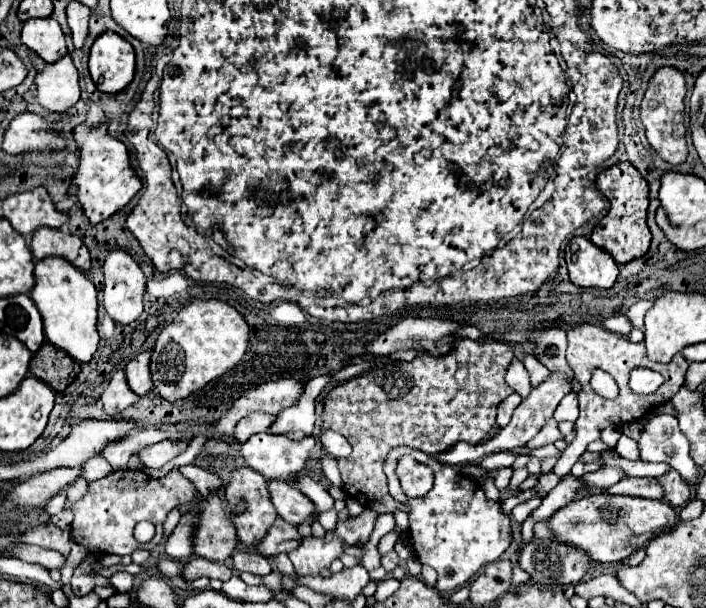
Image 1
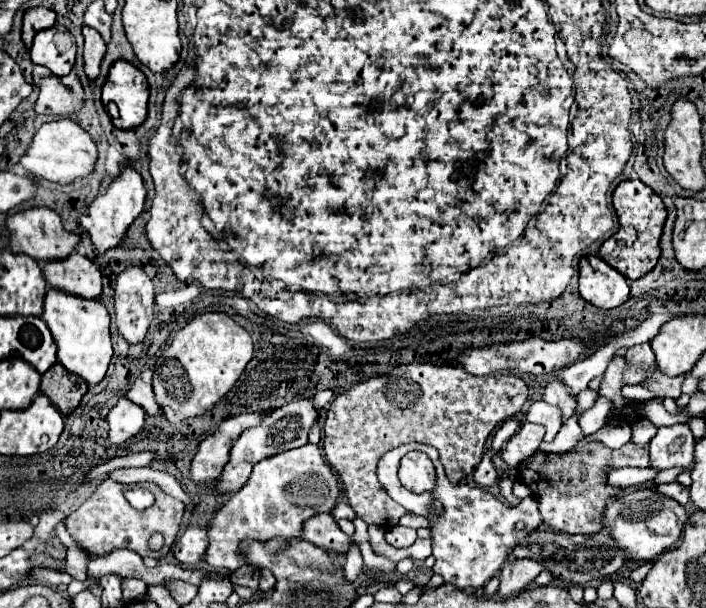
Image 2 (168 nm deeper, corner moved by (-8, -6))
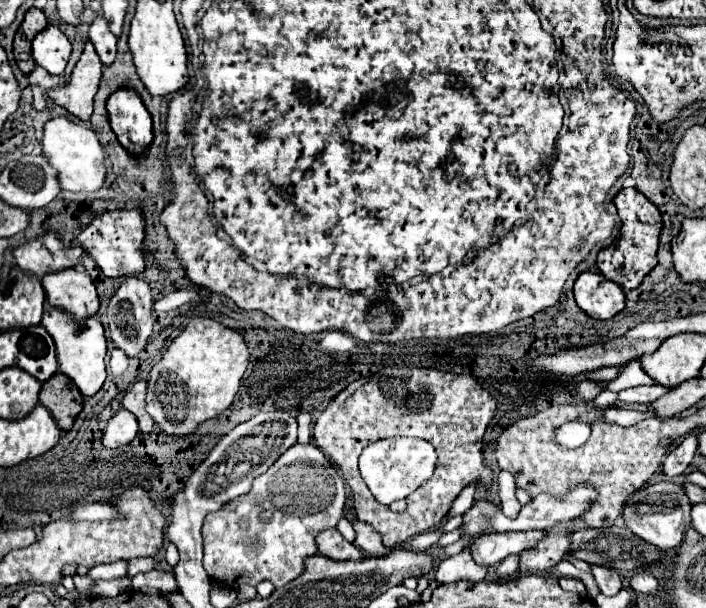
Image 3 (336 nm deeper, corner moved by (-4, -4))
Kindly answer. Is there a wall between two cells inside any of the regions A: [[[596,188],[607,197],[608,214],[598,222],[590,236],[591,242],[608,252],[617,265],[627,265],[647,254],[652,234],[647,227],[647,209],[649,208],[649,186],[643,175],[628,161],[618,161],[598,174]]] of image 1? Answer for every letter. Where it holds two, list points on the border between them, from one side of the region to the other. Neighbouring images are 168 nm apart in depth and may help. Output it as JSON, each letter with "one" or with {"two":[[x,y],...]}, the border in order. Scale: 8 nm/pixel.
{"A":"one"}

